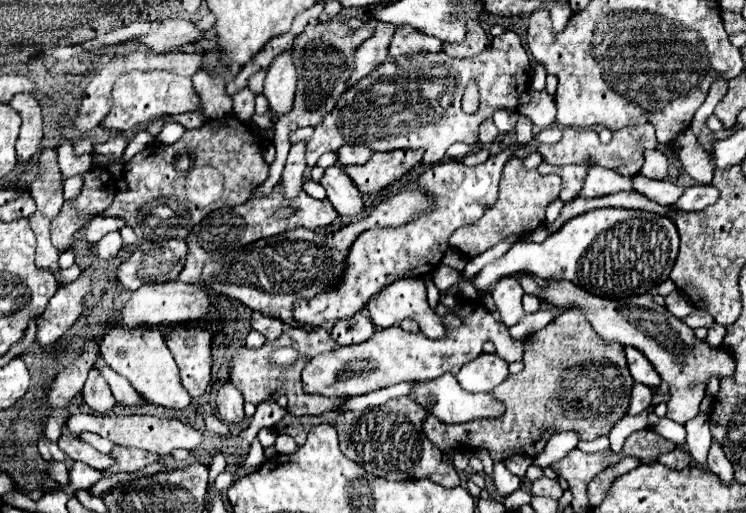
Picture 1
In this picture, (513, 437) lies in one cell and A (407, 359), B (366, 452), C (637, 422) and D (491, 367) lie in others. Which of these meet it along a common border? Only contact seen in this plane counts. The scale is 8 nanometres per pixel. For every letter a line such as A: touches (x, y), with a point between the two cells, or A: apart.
A: touches (523, 350)
B: touches (427, 437)
C: touches (615, 424)
D: touches (500, 383)

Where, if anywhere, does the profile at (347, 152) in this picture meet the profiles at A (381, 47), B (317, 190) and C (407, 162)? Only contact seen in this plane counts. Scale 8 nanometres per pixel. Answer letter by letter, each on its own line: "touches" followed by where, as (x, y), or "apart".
A: apart
B: apart
C: touches (359, 164)

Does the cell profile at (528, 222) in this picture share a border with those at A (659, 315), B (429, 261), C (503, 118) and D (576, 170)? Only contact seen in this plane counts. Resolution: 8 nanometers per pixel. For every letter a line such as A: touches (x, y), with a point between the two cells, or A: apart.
A: apart
B: touches (487, 208)
C: apart
D: touches (549, 174)

